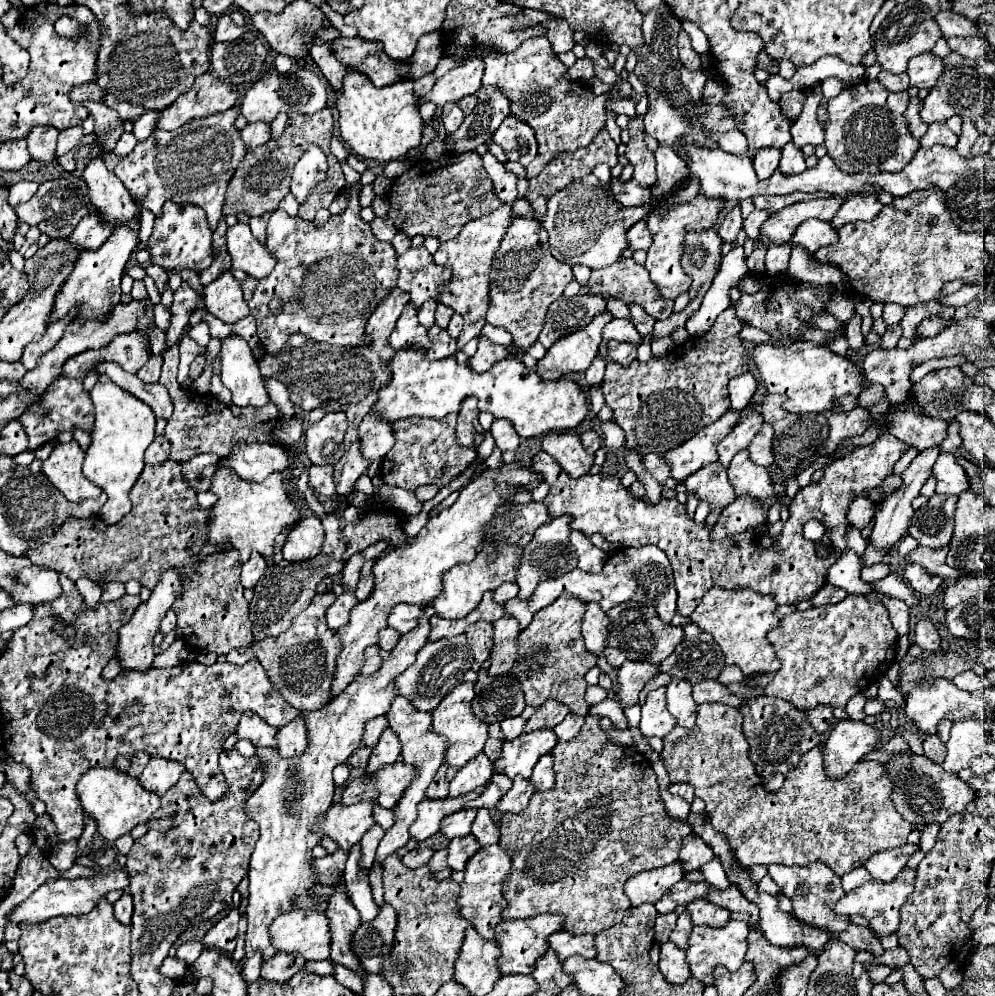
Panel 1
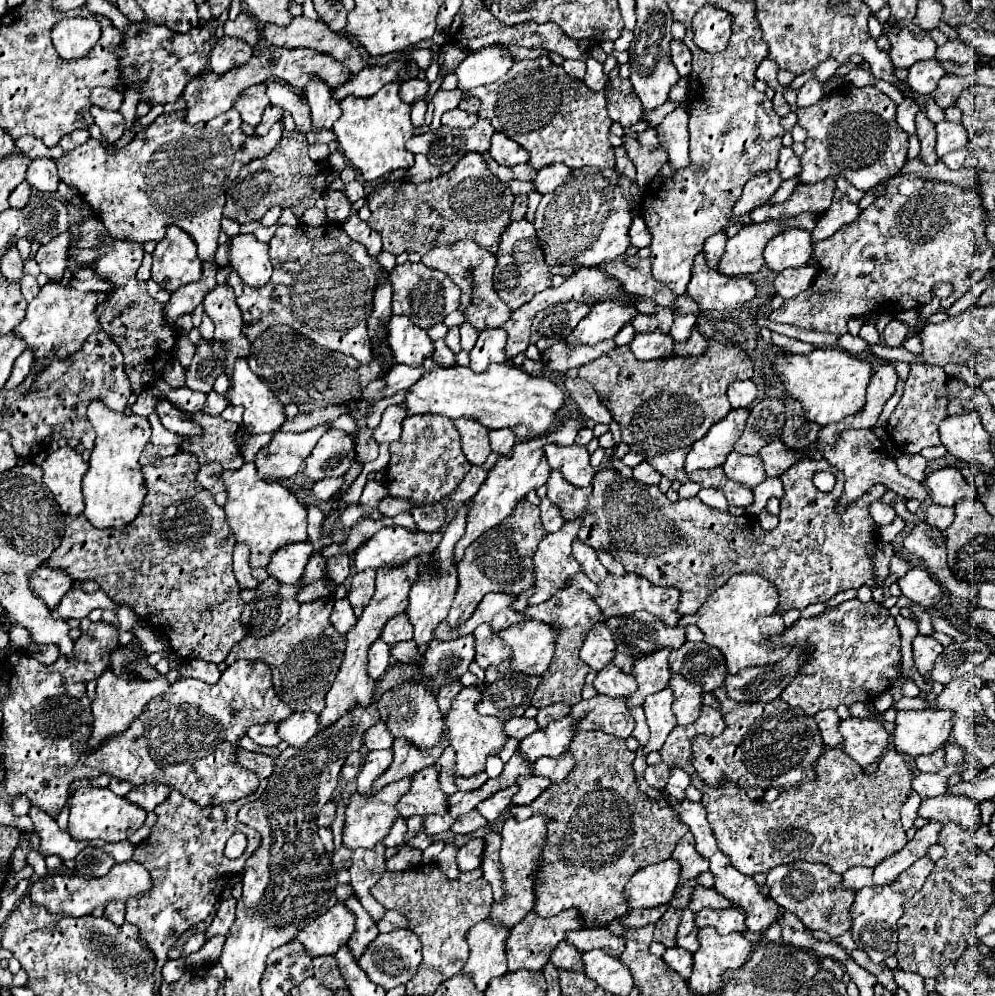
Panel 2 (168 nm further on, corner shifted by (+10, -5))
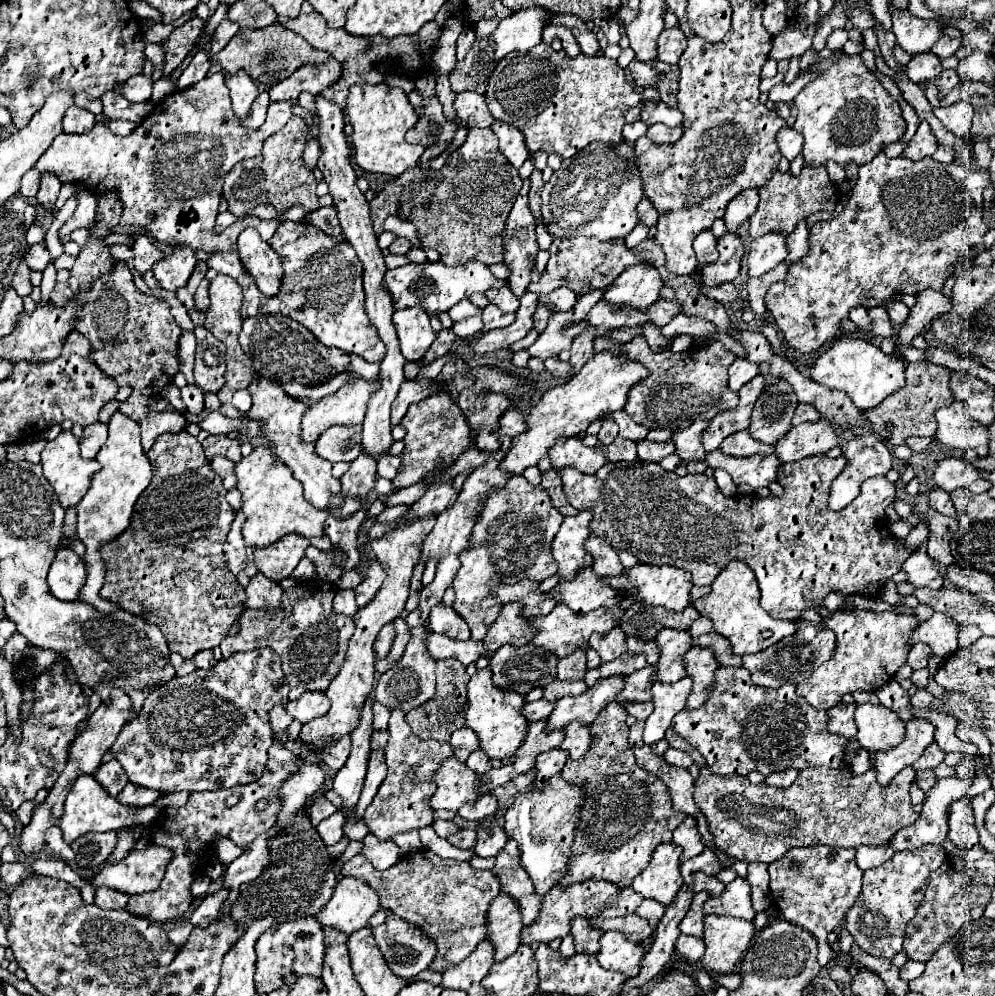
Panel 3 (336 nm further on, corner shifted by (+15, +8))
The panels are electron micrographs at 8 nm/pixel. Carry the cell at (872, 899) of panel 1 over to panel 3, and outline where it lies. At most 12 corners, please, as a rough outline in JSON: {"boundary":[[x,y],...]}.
{"boundary":[[943,846],[863,872],[845,918],[861,950],[901,952]]}

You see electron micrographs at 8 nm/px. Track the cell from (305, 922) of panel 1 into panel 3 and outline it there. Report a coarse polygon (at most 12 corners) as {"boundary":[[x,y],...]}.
{"boundary":[[341,878],[317,922],[345,934],[367,926],[379,898]]}

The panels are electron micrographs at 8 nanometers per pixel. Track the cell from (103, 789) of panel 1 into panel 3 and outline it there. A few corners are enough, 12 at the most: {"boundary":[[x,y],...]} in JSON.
{"boundary":[[81,774],[59,820],[71,844],[87,832],[151,824],[155,806],[125,806]]}

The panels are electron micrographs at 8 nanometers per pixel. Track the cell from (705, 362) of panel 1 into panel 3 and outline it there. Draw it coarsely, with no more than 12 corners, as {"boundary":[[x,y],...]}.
{"boundary":[[593,340],[649,370],[625,412],[647,430],[685,430],[737,406],[719,340],[653,352]]}

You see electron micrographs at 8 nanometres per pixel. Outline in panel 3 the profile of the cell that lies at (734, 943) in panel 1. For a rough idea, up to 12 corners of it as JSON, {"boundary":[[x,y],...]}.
{"boundary":[[705,916],[709,974],[729,974],[747,950],[749,920]]}

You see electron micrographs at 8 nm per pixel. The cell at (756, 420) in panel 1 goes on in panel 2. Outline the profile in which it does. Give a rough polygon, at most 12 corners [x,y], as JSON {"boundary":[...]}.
{"boundary":[[782,399],[754,405],[734,451],[756,455],[778,441],[786,423]]}

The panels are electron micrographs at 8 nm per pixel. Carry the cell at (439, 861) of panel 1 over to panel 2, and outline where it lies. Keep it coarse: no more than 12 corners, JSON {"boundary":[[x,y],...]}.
{"boundary":[[448,843],[436,857],[438,867],[450,879],[458,879],[460,847]]}

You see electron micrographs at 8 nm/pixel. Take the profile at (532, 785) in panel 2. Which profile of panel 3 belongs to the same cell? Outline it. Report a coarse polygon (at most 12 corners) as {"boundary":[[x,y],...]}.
{"boundary":[[559,748],[535,760],[533,788],[555,776],[567,762]]}

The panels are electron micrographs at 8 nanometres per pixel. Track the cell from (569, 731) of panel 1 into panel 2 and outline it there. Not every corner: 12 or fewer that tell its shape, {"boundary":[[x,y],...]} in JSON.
{"boundary":[[596,695],[574,705],[578,731],[600,729],[628,739],[634,729],[626,699]]}

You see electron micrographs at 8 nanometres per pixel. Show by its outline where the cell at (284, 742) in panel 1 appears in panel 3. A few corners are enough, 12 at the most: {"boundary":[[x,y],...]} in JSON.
{"boundary":[[305,692],[285,710],[305,724],[329,710],[323,692]]}

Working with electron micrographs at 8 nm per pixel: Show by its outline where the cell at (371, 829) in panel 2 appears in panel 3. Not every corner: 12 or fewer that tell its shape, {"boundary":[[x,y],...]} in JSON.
{"boundary":[[391,712],[389,764],[363,822],[379,840],[433,822],[433,768],[449,744]]}

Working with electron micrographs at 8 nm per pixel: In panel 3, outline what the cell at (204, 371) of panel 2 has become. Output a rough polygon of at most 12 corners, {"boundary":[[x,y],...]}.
{"boundary":[[197,326],[195,384],[217,392],[225,374],[225,344]]}

